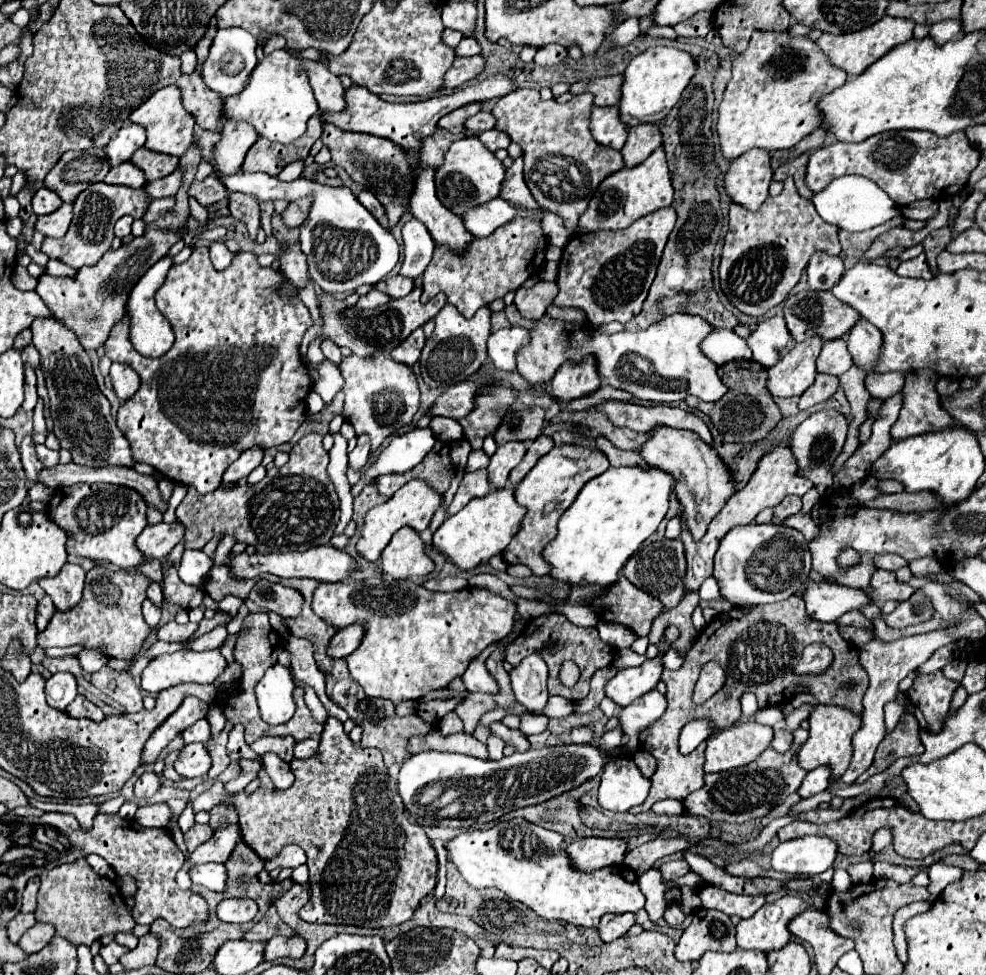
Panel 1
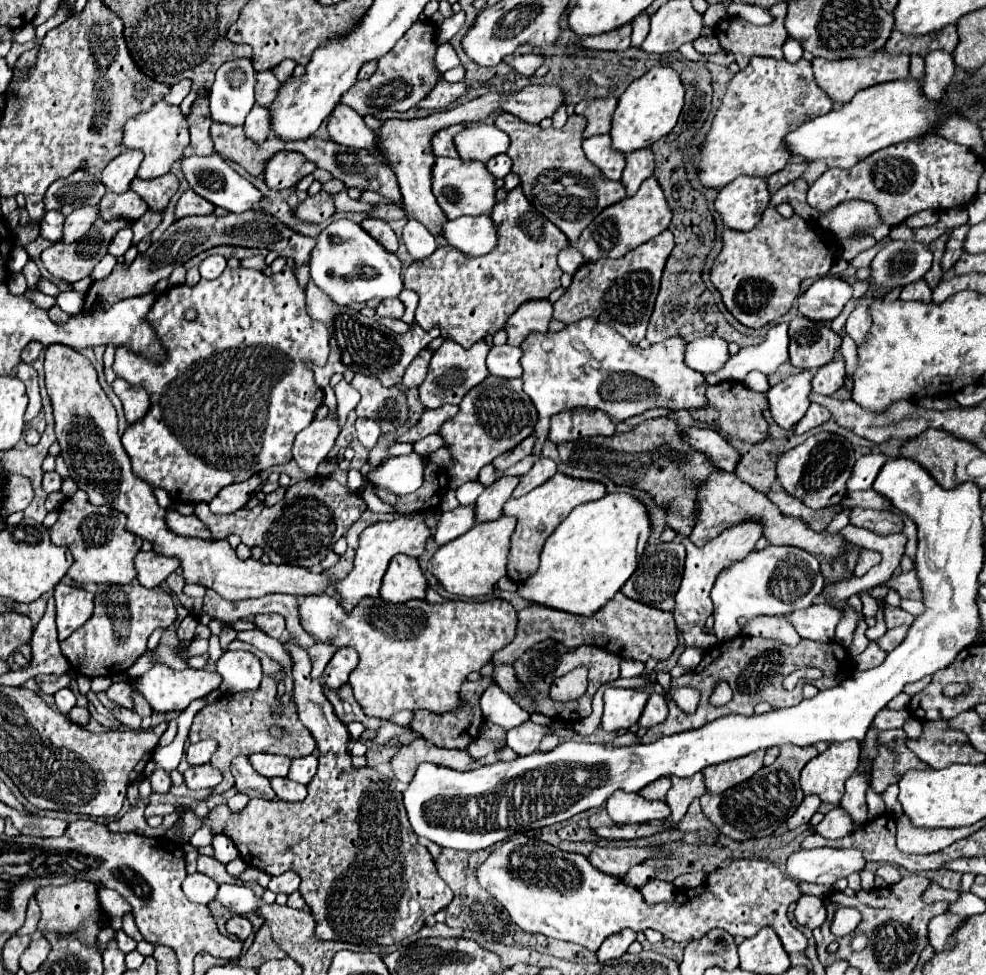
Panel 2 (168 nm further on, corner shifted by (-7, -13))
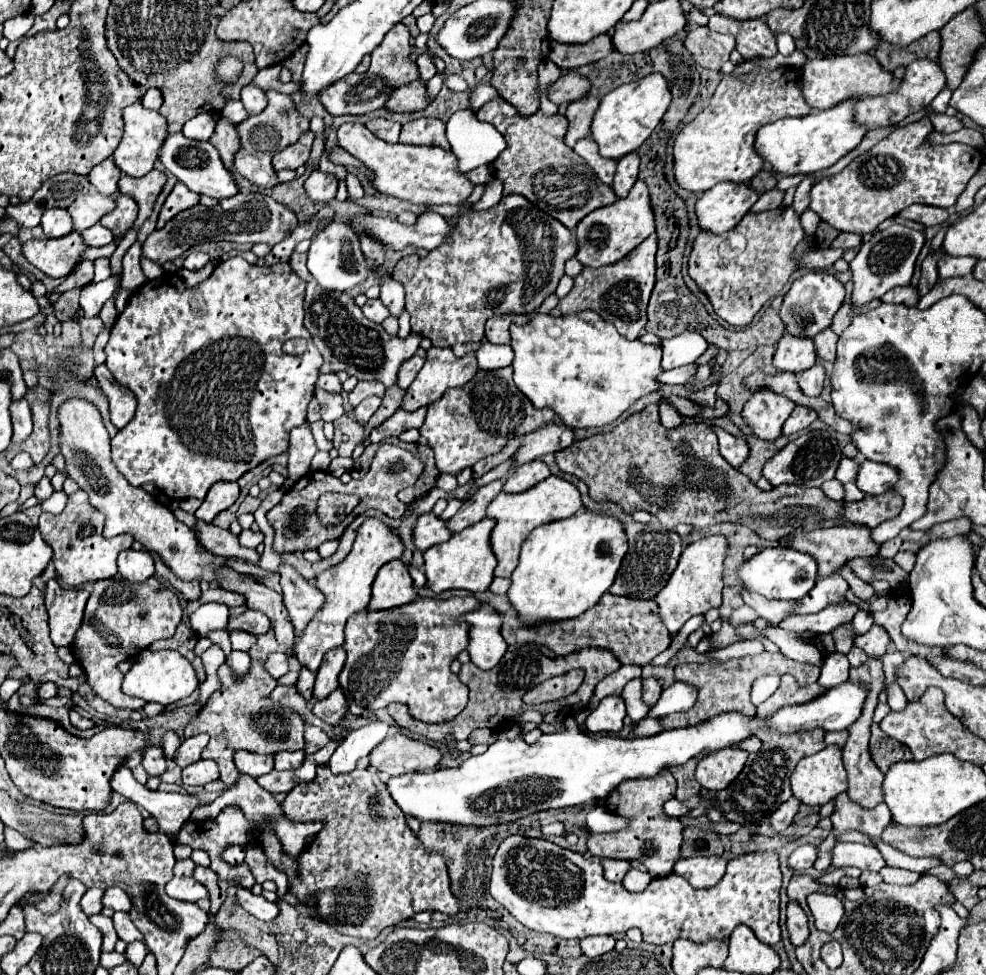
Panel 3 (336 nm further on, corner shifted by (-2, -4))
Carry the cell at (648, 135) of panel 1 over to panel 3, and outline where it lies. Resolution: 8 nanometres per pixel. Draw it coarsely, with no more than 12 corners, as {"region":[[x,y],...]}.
{"region":[[626,154],[616,166],[612,190],[628,196],[638,178],[638,154]]}

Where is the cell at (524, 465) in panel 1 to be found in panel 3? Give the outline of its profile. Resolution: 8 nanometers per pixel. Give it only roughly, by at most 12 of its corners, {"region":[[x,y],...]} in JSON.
{"region":[[544,462],[518,466],[504,482],[506,494],[520,494],[550,476]]}

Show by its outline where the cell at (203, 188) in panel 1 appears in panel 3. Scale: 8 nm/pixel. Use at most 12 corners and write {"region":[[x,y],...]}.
{"region":[[182,182],[166,198],[158,230],[178,212],[198,204],[200,196]]}

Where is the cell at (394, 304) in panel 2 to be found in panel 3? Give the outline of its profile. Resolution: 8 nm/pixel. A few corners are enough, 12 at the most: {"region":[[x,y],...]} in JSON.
{"region":[[368,300],[362,314],[382,324],[390,316],[380,300]]}

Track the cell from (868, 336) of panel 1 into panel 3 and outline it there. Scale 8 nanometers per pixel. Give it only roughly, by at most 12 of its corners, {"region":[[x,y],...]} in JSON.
{"region":[[876,232],[850,262],[852,304],[908,286],[924,234]]}

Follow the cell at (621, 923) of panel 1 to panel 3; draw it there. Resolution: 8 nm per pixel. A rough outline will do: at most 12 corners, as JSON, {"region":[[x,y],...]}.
{"region":[[588,936],[580,940],[588,958],[614,950],[612,936]]}

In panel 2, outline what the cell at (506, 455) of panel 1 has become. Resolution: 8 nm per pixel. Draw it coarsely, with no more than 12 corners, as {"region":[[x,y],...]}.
{"region":[[499,477],[475,503],[477,521],[503,515],[519,477]]}

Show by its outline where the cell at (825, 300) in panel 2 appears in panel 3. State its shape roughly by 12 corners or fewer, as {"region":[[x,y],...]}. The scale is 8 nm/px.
{"region":[[808,272],[784,296],[786,332],[814,338],[832,326],[844,284]]}

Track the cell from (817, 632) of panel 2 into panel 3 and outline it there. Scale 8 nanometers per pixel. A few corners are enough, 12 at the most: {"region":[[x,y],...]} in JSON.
{"region":[[740,590],[742,600],[762,618],[778,624],[794,610],[794,602],[768,600]]}

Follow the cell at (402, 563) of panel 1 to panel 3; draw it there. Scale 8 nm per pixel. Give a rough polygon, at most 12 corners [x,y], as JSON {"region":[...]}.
{"region":[[402,560],[380,568],[368,612],[398,608],[416,590]]}

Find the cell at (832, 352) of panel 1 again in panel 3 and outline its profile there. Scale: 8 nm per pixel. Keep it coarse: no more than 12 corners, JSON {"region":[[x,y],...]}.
{"region":[[820,362],[798,376],[806,396],[820,396],[824,366]]}

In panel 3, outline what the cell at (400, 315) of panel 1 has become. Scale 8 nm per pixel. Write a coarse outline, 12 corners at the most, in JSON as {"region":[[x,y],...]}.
{"region":[[306,280],[304,328],[324,358],[322,372],[396,384],[422,336],[388,336],[346,292]]}

